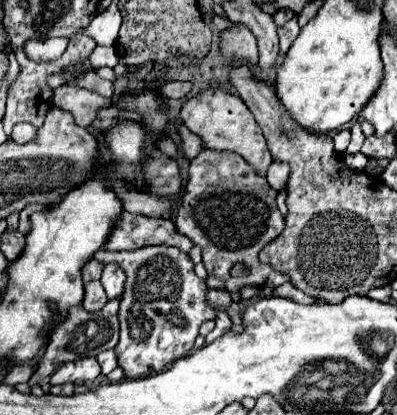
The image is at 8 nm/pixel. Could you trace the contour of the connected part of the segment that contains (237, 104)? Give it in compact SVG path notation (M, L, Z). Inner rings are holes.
M207 88L199 96L193 96L183 104L181 120L195 136L201 138L203 148L237 152L259 174L265 174L269 164L273 162L271 154L267 150L267 142L265 142L265 138L263 138L253 114L249 112L249 108L243 104L243 100L239 96L233 96L233 94L217 90L217 88Z

